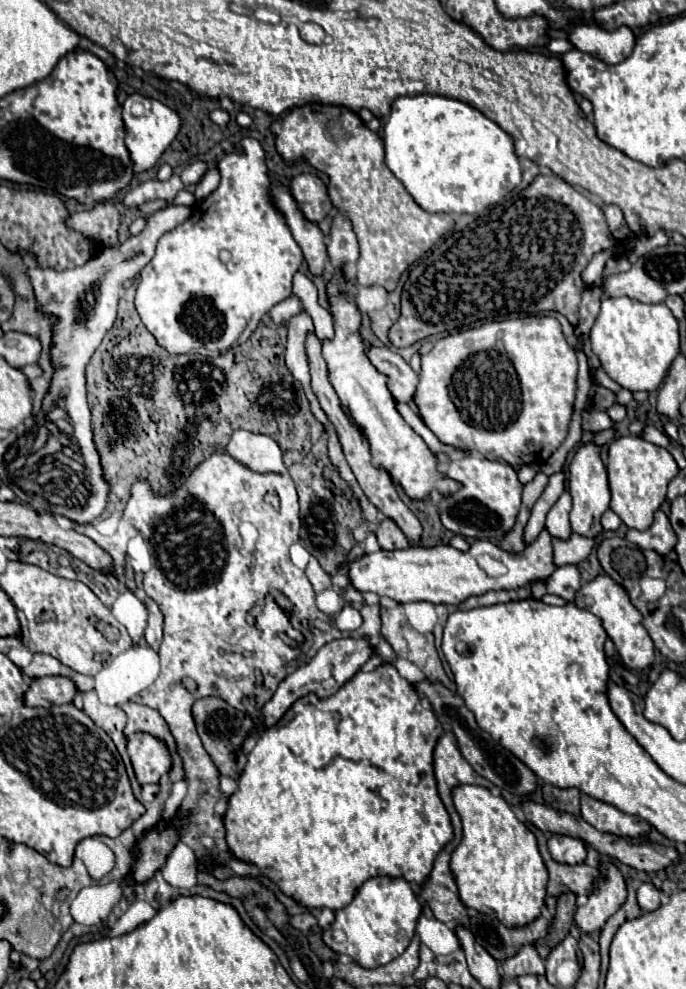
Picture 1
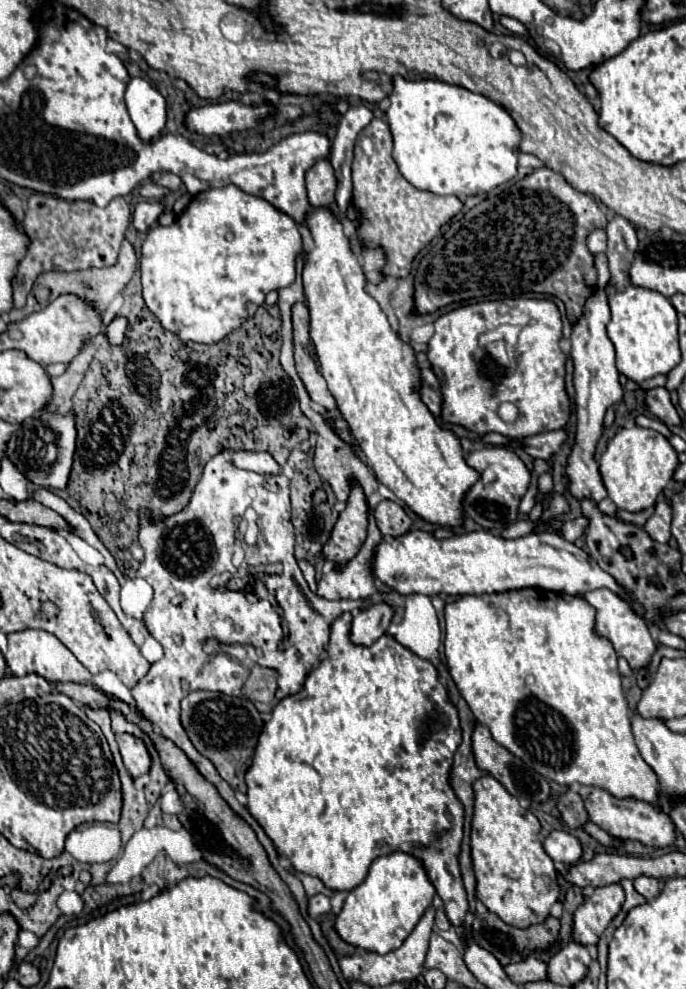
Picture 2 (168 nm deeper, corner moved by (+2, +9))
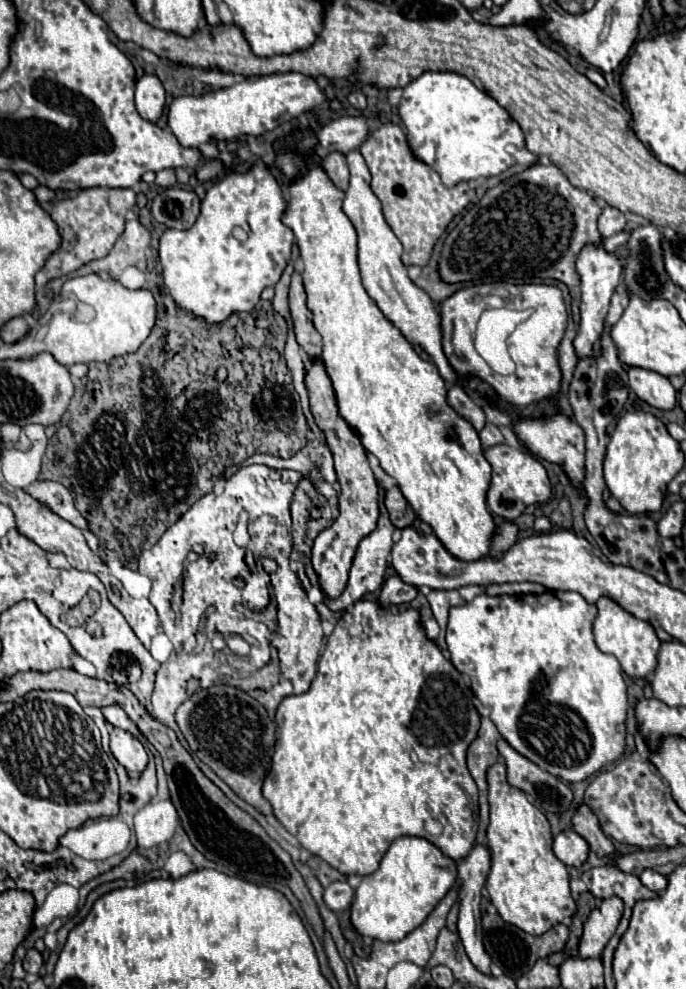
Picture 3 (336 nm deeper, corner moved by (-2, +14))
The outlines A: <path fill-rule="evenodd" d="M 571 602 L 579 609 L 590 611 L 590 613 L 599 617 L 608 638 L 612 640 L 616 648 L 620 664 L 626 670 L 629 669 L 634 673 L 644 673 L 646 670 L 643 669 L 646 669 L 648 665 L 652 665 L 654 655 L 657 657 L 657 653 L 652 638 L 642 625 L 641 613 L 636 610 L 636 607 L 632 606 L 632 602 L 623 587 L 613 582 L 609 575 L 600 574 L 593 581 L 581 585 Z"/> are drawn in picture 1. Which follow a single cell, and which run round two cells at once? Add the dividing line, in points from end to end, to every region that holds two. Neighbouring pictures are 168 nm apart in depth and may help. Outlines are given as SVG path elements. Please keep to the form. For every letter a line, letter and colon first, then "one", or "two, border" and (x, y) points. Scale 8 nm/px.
A: one

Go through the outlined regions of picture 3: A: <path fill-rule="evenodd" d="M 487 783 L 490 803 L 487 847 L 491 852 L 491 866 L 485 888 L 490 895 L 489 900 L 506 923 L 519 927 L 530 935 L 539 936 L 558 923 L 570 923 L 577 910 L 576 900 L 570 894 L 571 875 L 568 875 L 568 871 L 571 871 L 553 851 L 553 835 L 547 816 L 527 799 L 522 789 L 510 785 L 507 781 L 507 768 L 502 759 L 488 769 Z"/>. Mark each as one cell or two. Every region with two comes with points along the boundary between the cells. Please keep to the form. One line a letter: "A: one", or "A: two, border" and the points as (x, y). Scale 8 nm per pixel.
A: one

